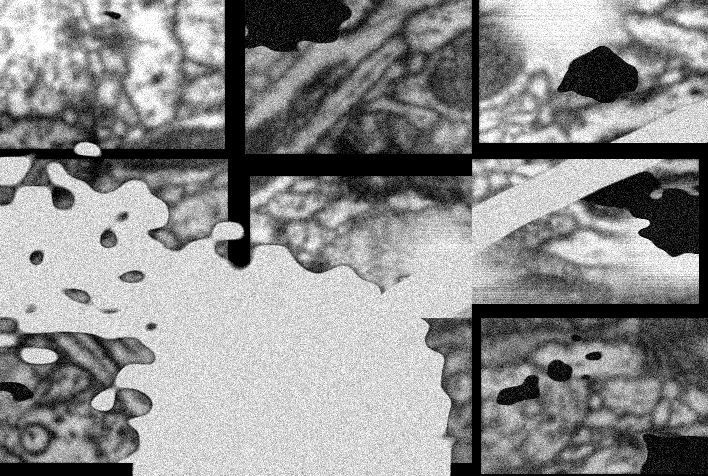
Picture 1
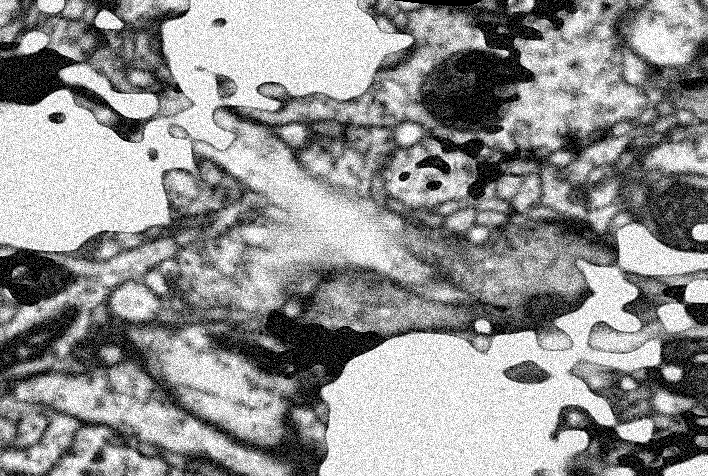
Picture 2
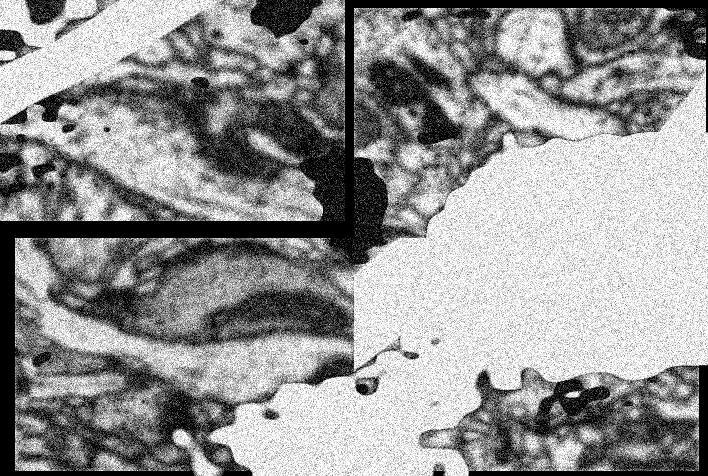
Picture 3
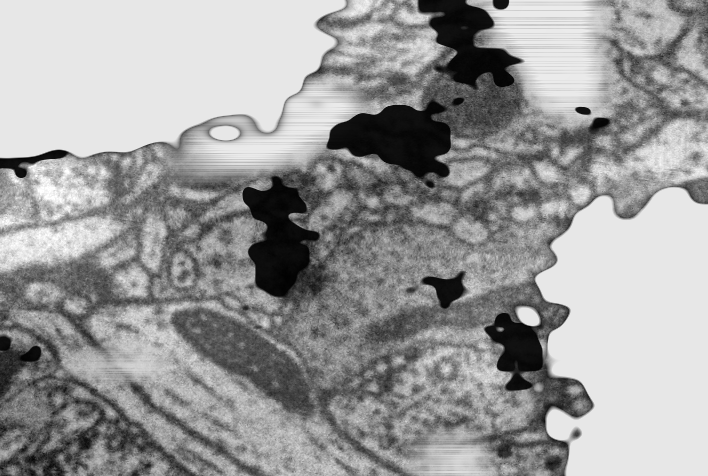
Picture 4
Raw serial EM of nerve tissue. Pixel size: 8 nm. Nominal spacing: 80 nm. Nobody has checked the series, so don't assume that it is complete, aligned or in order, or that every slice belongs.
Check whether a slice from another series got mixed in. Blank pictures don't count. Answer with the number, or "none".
none

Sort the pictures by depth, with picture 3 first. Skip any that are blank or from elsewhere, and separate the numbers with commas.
3, 2, 4, 1

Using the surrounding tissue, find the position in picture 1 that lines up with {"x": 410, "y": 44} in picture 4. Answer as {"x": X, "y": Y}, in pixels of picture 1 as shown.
{"x": 411, "y": 23}

